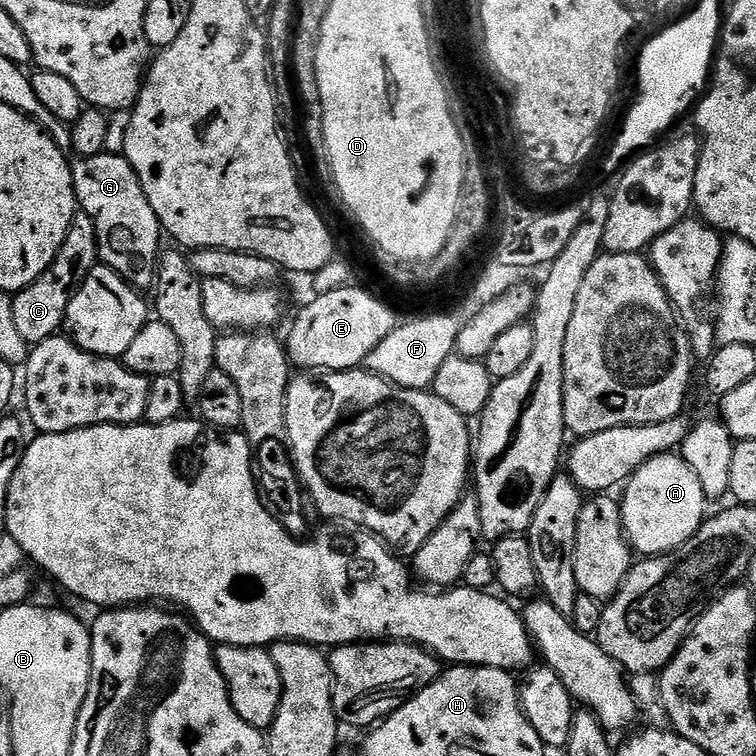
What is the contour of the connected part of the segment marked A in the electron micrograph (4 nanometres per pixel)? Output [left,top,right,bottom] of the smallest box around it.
[620,454,706,558]

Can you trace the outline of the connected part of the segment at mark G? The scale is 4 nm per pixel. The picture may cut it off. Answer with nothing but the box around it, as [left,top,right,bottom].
[72,151,162,289]

